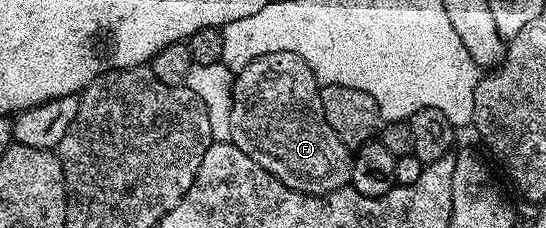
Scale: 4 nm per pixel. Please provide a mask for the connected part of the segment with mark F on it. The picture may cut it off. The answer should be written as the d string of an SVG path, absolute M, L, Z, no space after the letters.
M266 53L234 76L231 143L250 161L258 161L282 185L307 195L325 195L351 184L353 152L330 129L322 113L321 84L304 58Z

